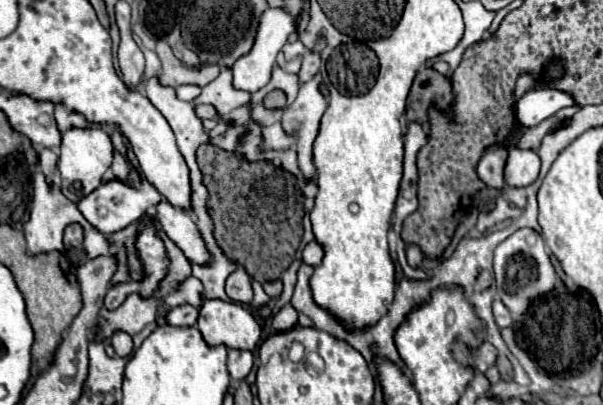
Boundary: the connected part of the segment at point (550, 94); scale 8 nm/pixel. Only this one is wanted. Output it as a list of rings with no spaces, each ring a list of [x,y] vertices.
[[[531,88],[523,94],[523,98],[517,102],[517,118],[523,126],[537,126],[545,118],[553,116],[557,110],[565,106],[573,106],[575,100],[561,92],[561,90],[549,90],[549,88]]]

